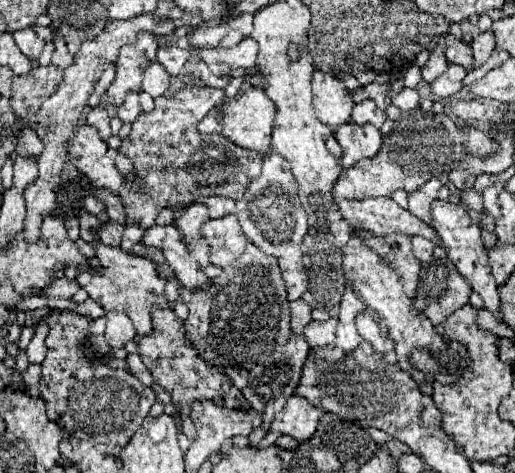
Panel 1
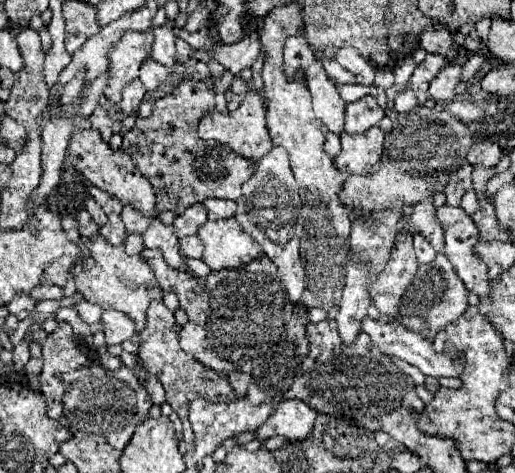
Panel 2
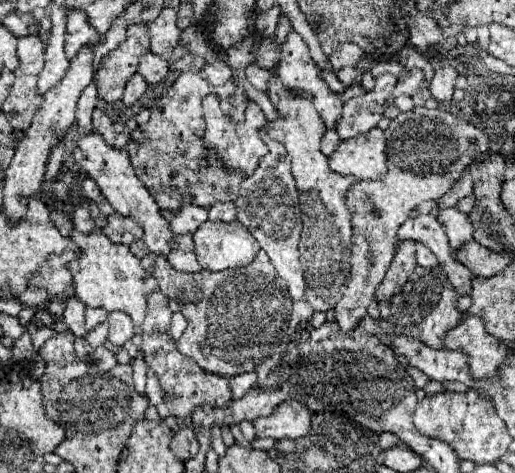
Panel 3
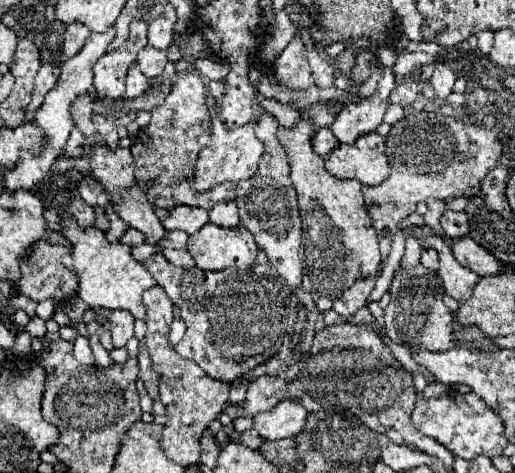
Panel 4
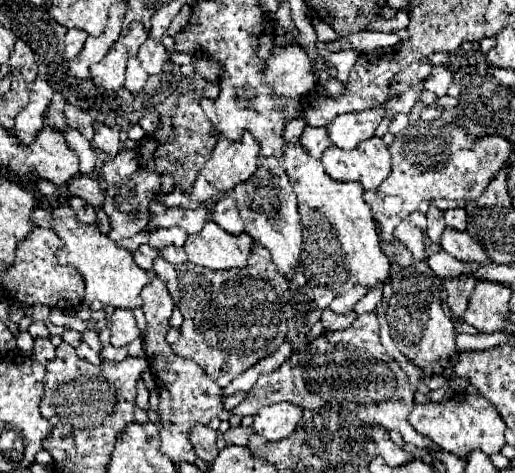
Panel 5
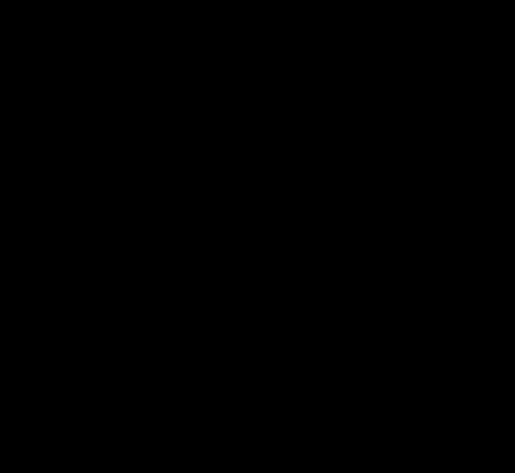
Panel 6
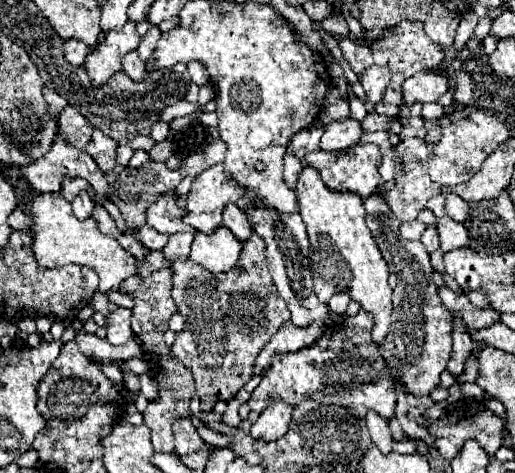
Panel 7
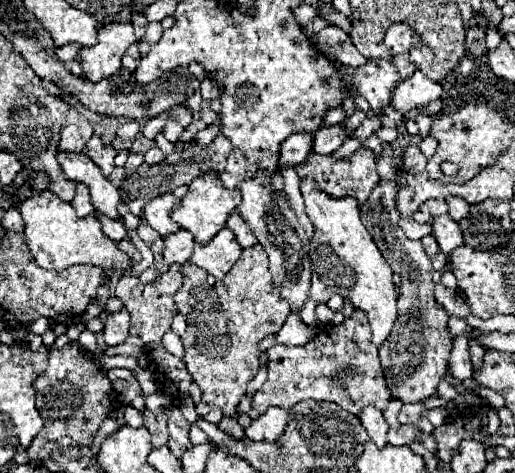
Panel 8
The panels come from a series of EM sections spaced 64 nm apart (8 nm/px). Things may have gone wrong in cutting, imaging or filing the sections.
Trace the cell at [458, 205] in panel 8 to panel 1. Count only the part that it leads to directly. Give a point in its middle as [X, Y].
[463, 241]

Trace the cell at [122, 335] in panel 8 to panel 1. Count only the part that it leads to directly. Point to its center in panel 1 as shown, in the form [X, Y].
[120, 331]

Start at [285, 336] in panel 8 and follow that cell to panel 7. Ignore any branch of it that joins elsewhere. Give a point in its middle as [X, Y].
[291, 339]

